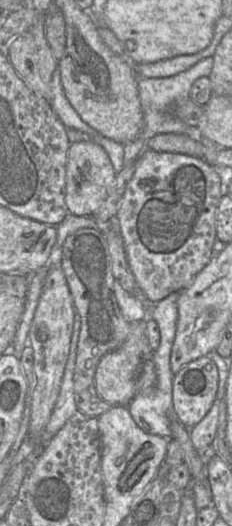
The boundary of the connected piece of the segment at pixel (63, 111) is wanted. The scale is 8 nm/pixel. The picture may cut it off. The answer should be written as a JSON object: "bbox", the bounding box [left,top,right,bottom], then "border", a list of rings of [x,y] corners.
{"bbox":[49,68,105,138],"border":[[[58,68],[55,69],[55,71],[52,74],[51,82],[50,82],[50,91],[51,91],[51,99],[49,100],[50,106],[55,112],[55,114],[59,117],[59,119],[62,121],[64,126],[66,128],[75,129],[78,131],[82,131],[90,135],[91,137],[98,135],[100,137],[105,138],[101,134],[99,134],[95,129],[90,127],[88,124],[86,124],[79,114],[76,112],[76,110],[72,107],[72,105],[69,103],[67,98],[65,97],[65,93],[63,90],[63,86],[61,83],[61,77],[60,77],[60,71]]]}

